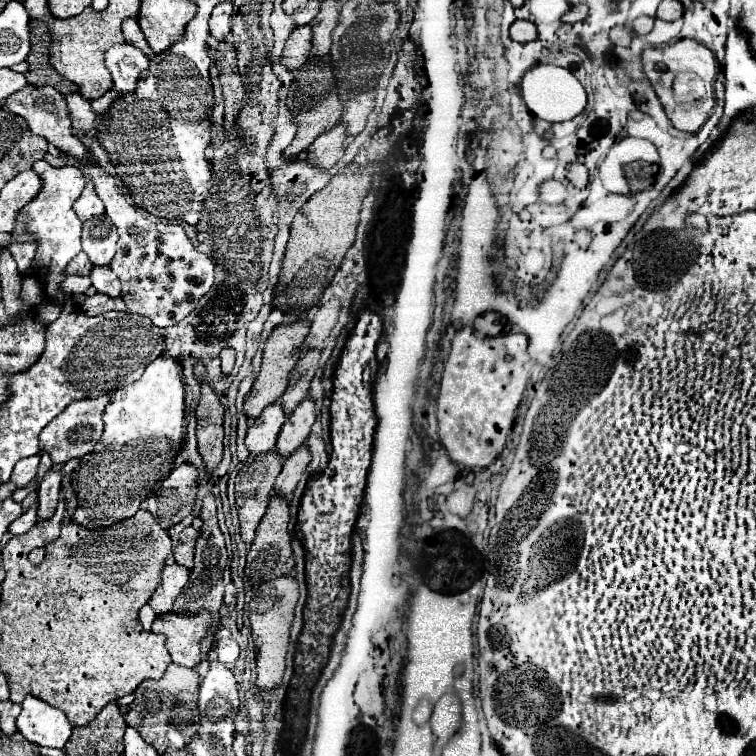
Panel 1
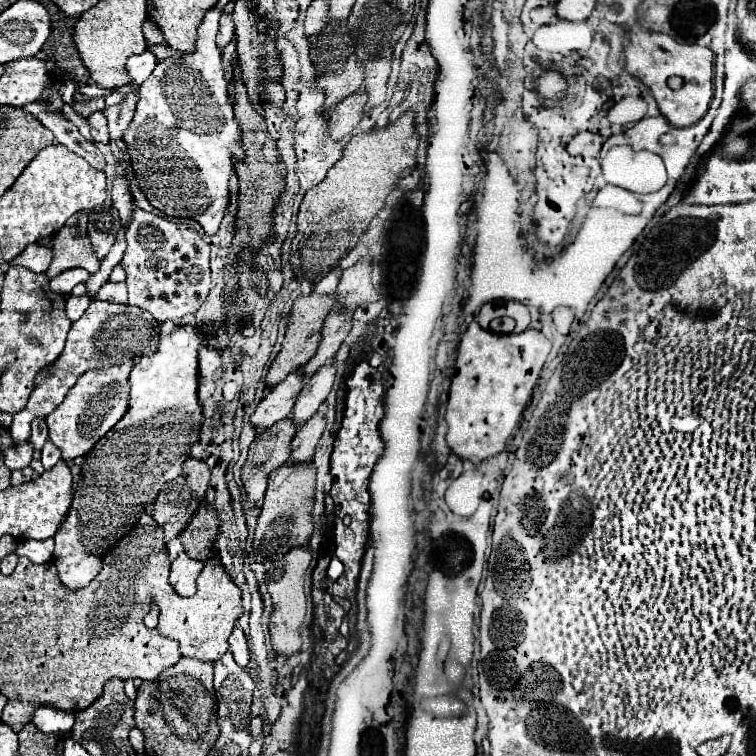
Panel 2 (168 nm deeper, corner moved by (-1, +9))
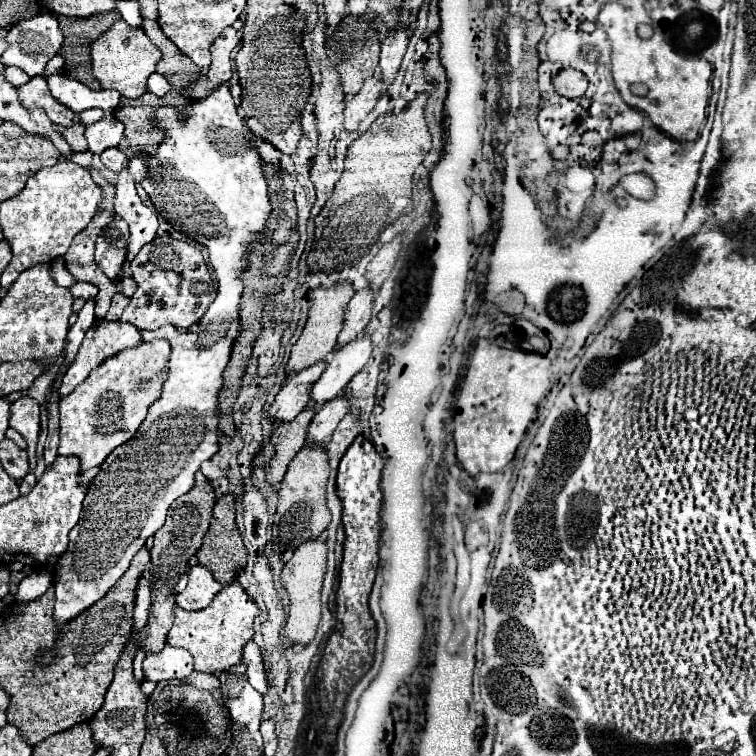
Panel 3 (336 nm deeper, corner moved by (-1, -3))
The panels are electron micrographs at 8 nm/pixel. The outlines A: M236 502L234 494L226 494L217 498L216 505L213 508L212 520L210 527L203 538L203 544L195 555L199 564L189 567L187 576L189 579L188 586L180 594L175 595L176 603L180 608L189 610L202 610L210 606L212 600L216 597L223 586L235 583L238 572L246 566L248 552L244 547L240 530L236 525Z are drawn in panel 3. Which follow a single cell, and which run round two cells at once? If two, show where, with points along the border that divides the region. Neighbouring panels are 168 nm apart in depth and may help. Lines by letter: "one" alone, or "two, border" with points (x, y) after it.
A: two, border (199, 563), (211, 574), (223, 585)

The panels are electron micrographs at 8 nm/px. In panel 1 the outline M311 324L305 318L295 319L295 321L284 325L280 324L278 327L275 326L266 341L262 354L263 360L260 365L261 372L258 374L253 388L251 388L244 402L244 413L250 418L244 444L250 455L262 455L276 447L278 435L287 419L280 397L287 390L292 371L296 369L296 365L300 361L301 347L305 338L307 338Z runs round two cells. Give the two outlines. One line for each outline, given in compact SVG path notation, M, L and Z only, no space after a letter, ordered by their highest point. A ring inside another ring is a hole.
M305 318L300 320L280 324L275 326L264 347L262 354L262 363L260 365L260 373L258 374L253 388L248 393L244 402L244 413L248 418L255 419L261 415L261 412L266 409L271 403L280 400L281 395L287 390L290 376L293 369L296 369L298 361L300 361L302 350L301 347L307 338L311 328L311 322Z
M280 400L271 403L259 417L250 418L244 441L250 455L262 455L273 450L286 419L284 405Z

